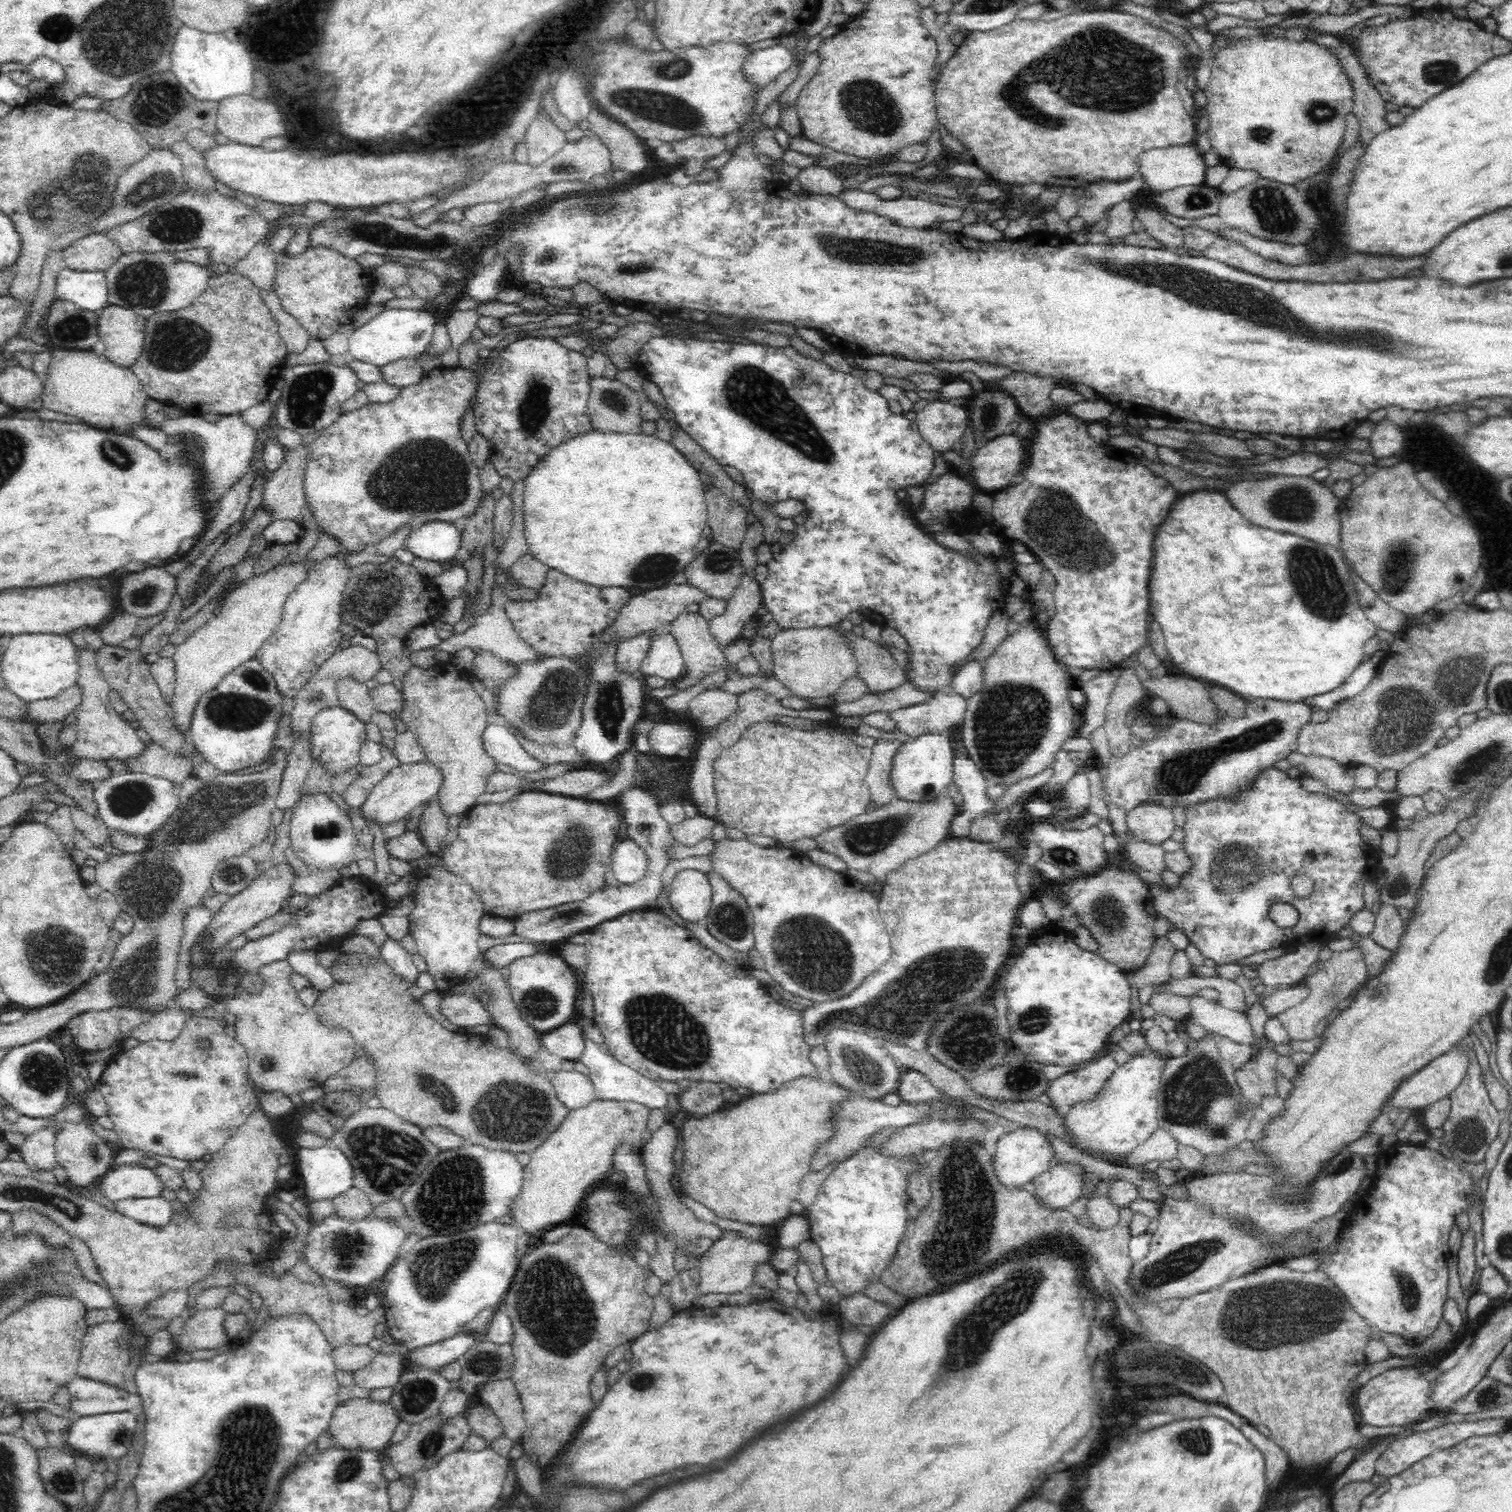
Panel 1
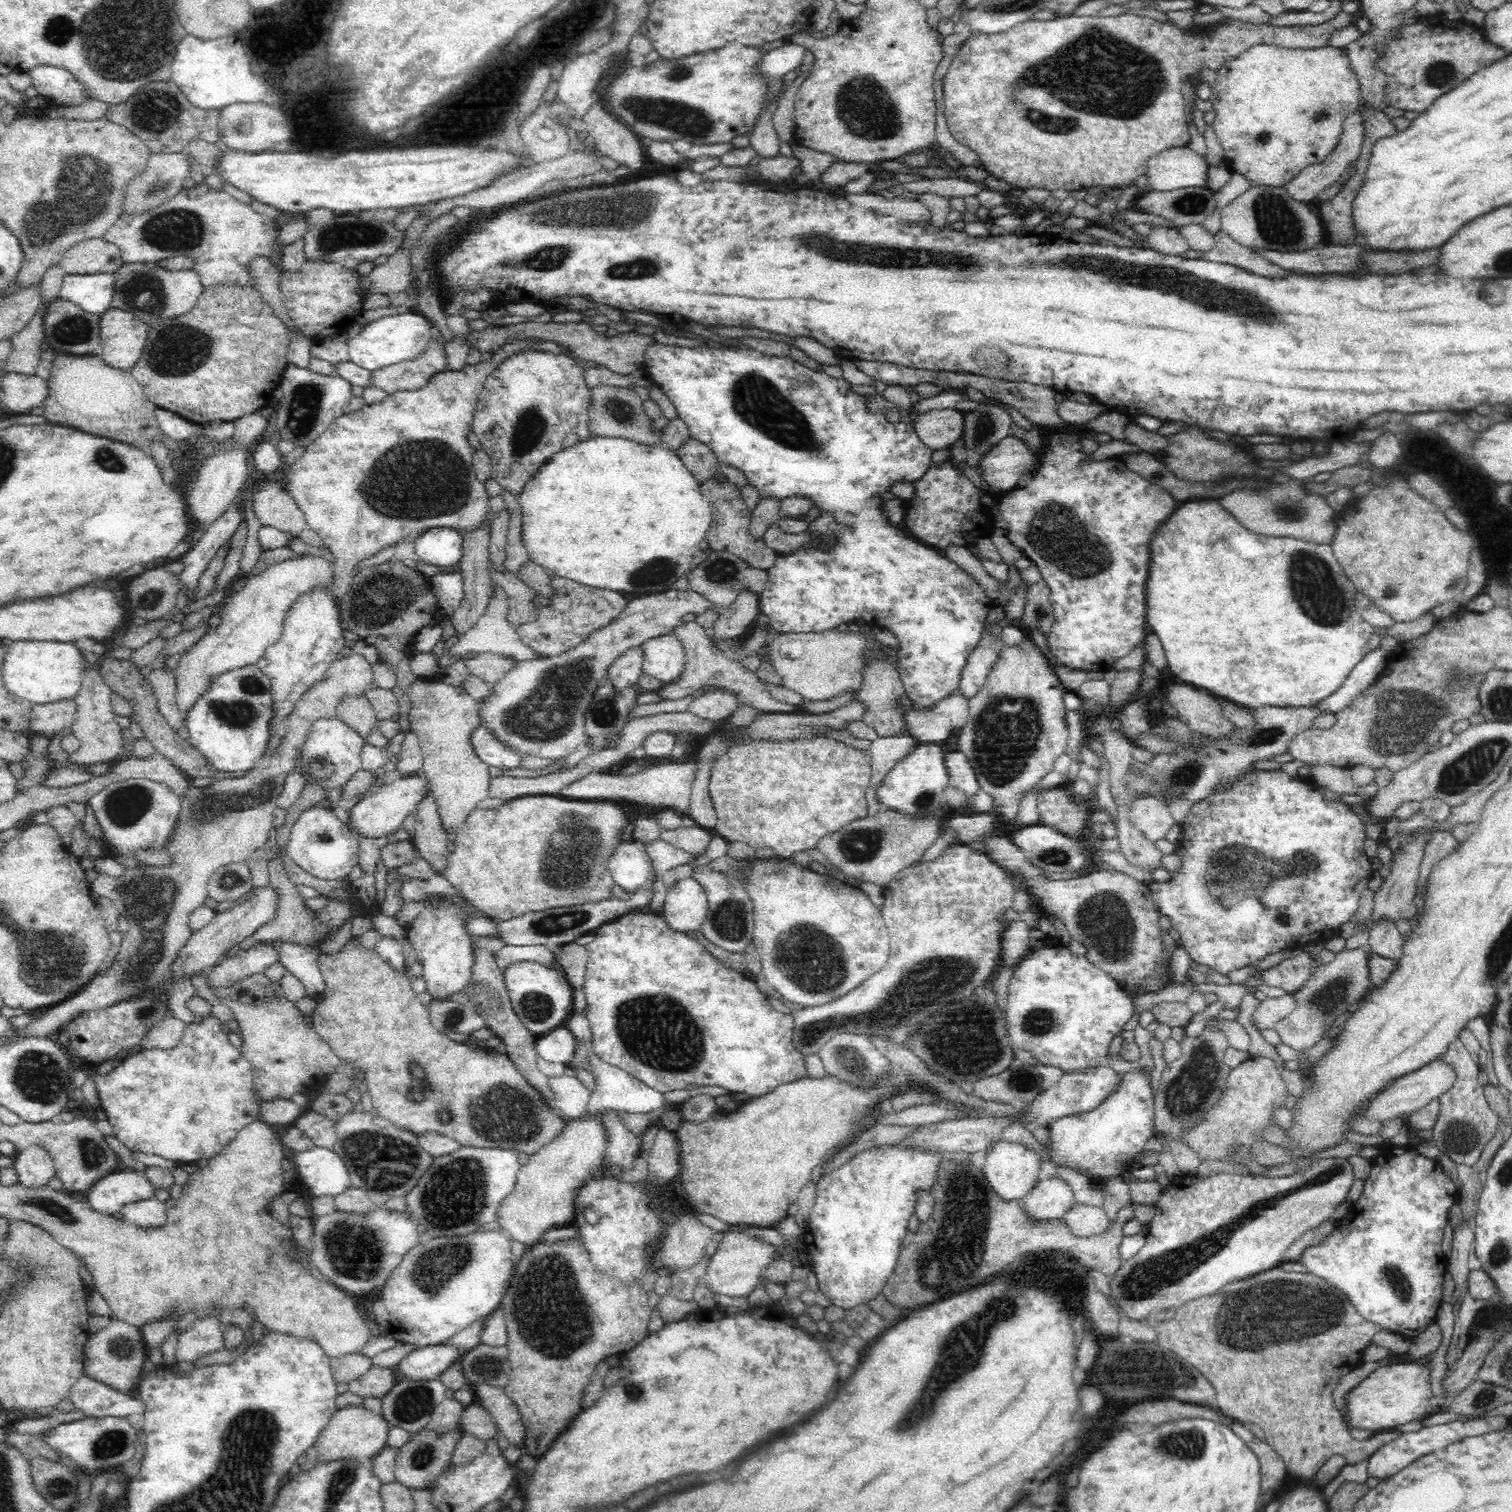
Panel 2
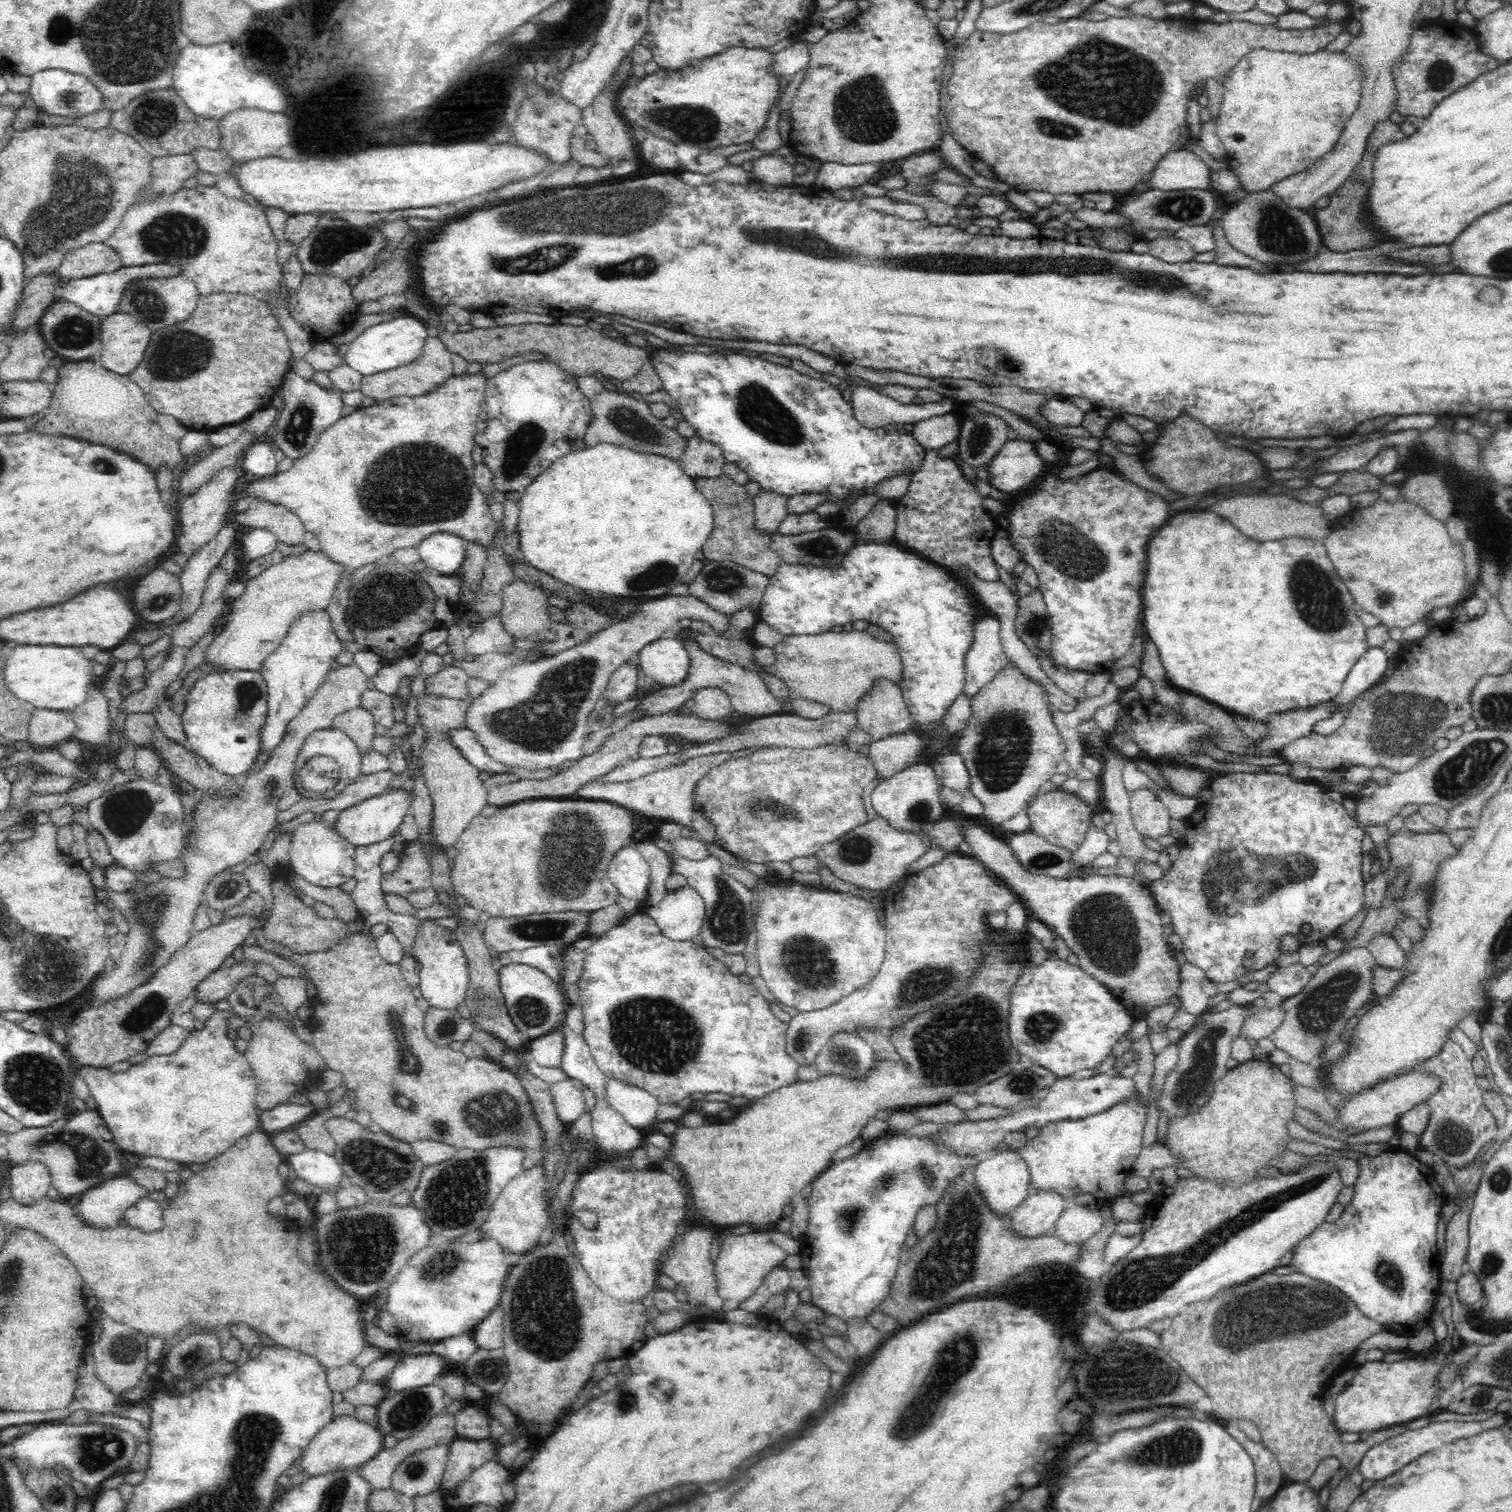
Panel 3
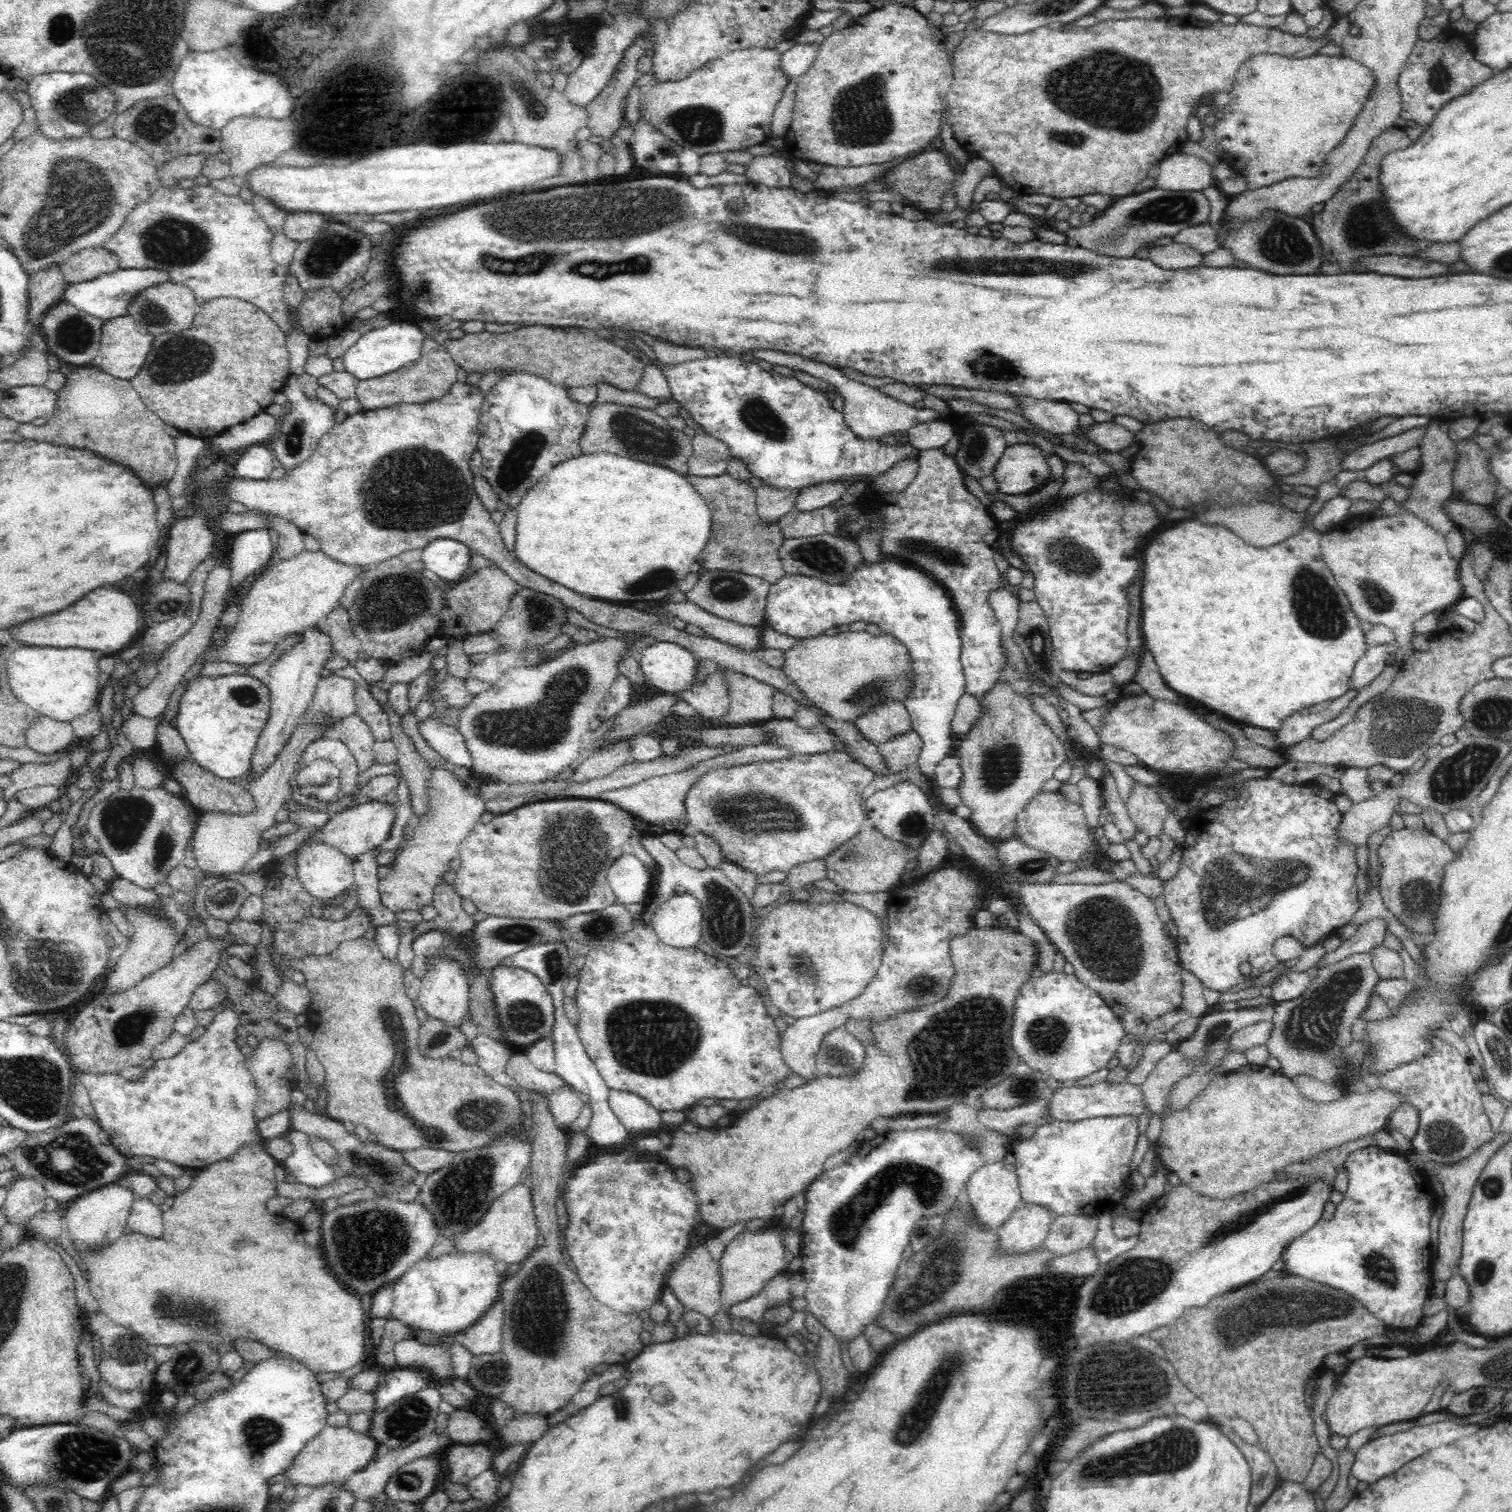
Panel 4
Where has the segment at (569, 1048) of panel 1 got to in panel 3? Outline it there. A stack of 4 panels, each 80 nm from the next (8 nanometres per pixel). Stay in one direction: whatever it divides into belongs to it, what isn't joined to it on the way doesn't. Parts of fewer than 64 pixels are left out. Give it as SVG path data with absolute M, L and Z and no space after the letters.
M558 1028L531 1040L528 1048L531 1058L536 1060L538 1064L545 1067L560 1067L560 1064L562 1064L562 1056L566 1052L564 1033Z

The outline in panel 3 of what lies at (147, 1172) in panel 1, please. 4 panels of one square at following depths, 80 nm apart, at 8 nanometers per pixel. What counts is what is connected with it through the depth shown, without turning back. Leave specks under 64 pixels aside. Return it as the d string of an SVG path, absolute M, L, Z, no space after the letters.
M125 1172L89 1188L77 1206L80 1215L94 1225L116 1225L124 1211L146 1198L148 1193L148 1189Z

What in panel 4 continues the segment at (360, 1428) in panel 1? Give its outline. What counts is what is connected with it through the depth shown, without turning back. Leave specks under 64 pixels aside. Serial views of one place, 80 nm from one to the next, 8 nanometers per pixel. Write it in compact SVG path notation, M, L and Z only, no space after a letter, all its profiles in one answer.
M326 1425L296 1456L290 1468L285 1471L286 1484L290 1491L302 1490L326 1481L348 1479L355 1472L362 1470L375 1457L378 1441L370 1431L356 1432L349 1425Z

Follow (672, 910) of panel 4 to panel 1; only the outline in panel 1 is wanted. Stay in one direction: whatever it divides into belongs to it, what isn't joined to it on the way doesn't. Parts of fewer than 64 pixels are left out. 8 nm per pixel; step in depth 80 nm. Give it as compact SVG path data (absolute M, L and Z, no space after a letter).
M684 868L675 874L667 892L671 909L683 924L706 920L712 907L712 883L708 874Z

